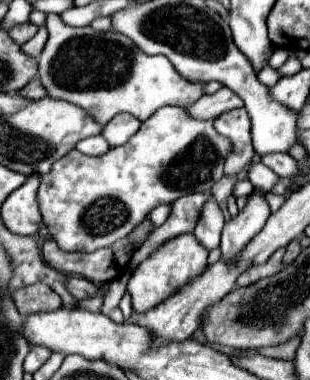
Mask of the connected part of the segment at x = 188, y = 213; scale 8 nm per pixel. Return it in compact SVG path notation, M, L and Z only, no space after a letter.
M187 194L187 196L181 196L175 202L171 202L171 214L169 214L167 222L163 226L155 228L151 232L149 240L133 254L133 258L131 258L133 268L137 268L141 264L141 260L145 260L145 256L151 254L161 242L175 238L179 234L185 234L185 232L193 232L205 200L207 200L207 194Z

